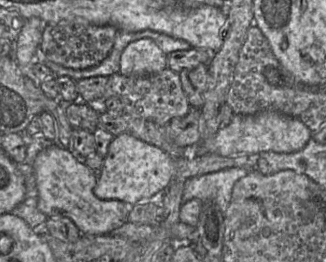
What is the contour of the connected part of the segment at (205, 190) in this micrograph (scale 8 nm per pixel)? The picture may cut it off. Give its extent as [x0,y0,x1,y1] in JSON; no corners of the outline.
[182,167,249,213]

